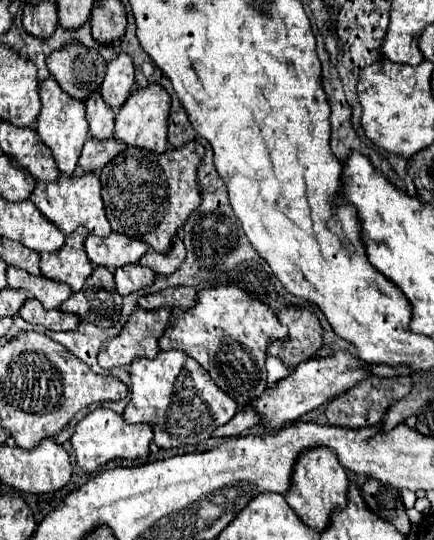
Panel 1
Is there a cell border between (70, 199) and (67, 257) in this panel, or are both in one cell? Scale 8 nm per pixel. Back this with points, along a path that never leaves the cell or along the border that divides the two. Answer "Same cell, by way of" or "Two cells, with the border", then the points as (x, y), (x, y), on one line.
Two cells, with the border (65, 237), (70, 236), (70, 234), (72, 234), (72, 232), (75, 232), (80, 226), (85, 226), (89, 230), (89, 235)

